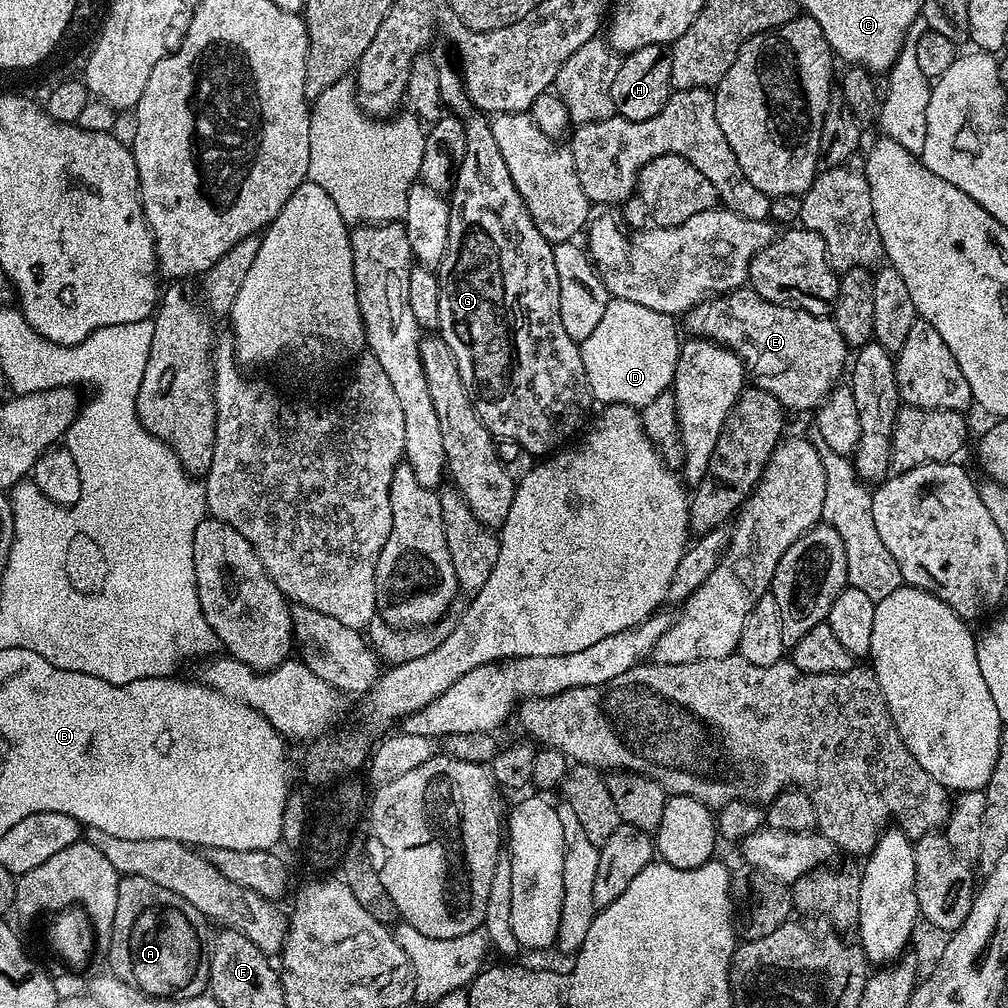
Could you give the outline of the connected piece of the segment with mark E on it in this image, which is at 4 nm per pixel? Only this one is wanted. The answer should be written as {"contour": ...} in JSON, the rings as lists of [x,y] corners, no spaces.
{"contour":[[[751,287],[737,288],[722,296],[709,298],[694,306],[686,313],[688,328],[693,337],[712,340],[740,356],[751,383],[766,390],[778,398],[786,410],[808,412],[820,408],[832,395],[832,391],[841,383],[840,375],[845,375],[846,365],[850,360],[848,343],[838,334],[838,326],[827,316],[811,316],[801,308],[791,308],[785,304],[775,304],[762,298]]]}

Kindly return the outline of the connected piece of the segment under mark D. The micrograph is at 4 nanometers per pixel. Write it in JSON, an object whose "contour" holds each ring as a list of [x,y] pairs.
{"contour":[[[609,299],[606,314],[598,321],[598,327],[590,334],[590,338],[579,341],[582,354],[582,366],[586,366],[588,390],[592,393],[593,401],[601,405],[629,404],[637,410],[645,408],[658,394],[669,391],[672,379],[676,373],[676,363],[680,353],[682,336],[676,333],[677,317],[667,316],[658,310],[650,310],[650,306],[638,306],[638,302]]]}

